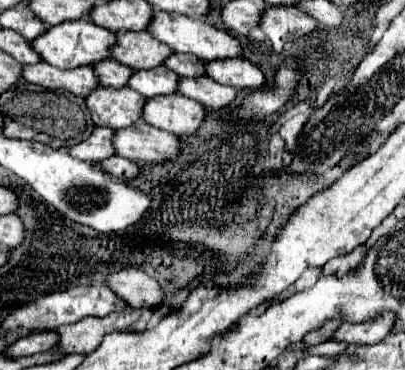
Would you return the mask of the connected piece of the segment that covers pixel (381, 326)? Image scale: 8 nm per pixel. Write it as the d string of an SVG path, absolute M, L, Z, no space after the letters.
M381 317L381 321L365 323L365 325L341 325L331 341L347 343L347 345L375 345L377 341L389 335L389 317Z

